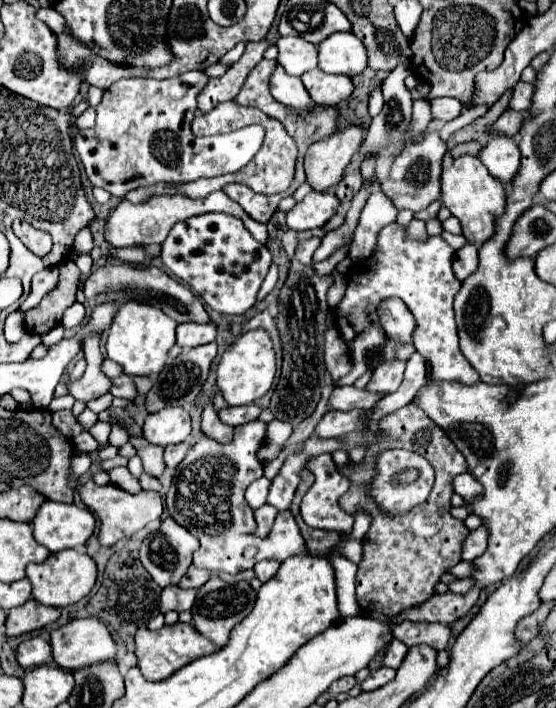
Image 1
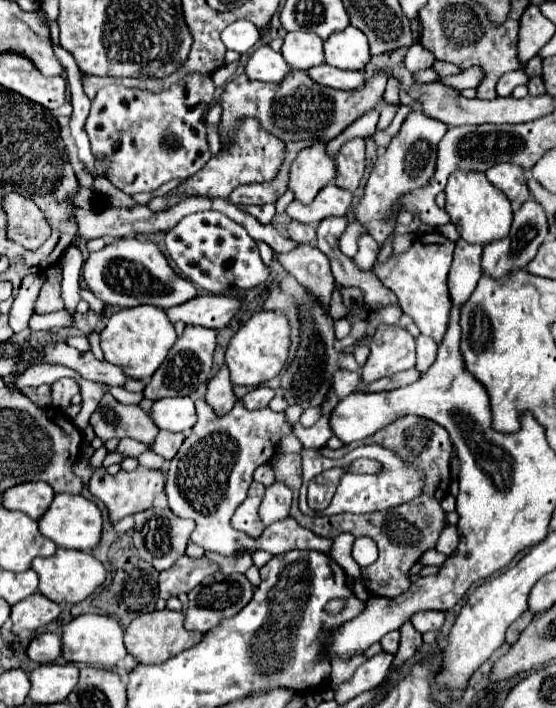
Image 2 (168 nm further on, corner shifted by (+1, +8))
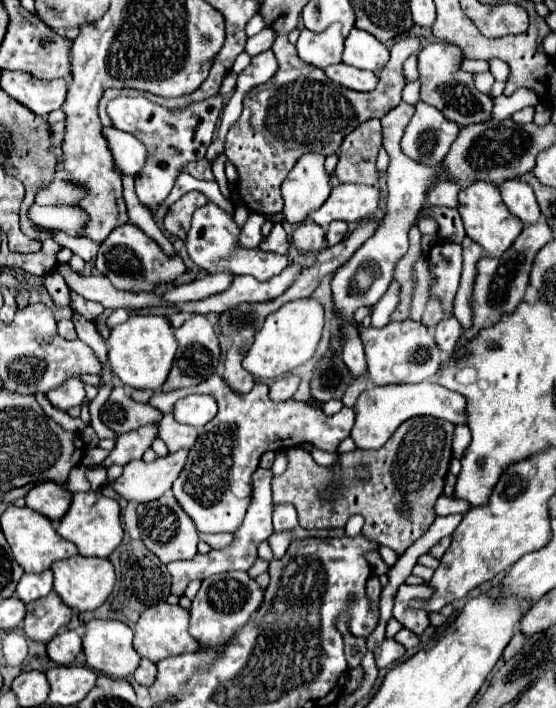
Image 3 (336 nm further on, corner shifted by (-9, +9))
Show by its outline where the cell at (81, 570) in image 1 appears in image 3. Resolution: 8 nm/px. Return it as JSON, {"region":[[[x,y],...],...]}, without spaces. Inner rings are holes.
{"region":[[[76,555],[70,559],[62,559],[52,565],[52,571],[54,571],[54,591],[62,597],[66,605],[78,611],[94,611],[96,607],[100,607],[110,597],[116,581],[112,563],[108,559],[98,557]]]}

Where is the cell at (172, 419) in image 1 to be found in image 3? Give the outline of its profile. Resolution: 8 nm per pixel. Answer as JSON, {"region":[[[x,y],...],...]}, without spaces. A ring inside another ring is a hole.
{"region":[[[188,395],[174,407],[174,419],[184,425],[202,429],[218,413],[218,405],[210,395]]]}

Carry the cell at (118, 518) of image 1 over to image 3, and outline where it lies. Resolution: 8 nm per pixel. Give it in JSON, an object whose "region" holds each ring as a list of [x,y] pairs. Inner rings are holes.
{"region":[[[180,449],[178,453],[168,453],[166,457],[160,457],[152,463],[146,463],[142,459],[130,461],[124,465],[122,477],[112,483],[112,487],[128,501],[154,501],[170,491],[172,483],[184,469],[186,457],[188,449]]]}

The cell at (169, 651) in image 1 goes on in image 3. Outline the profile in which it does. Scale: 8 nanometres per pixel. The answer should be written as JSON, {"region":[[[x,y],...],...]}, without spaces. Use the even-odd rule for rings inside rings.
{"region":[[[156,603],[148,607],[136,627],[134,627],[134,649],[140,657],[150,659],[152,663],[158,663],[166,657],[172,655],[182,655],[182,653],[196,653],[200,649],[200,643],[188,633],[188,611],[182,609],[180,605],[170,605],[170,603]]]}

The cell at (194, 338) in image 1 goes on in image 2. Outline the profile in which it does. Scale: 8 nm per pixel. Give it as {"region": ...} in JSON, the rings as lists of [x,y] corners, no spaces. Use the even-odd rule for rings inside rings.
{"region":[[[206,294],[196,296],[190,302],[184,302],[176,308],[166,310],[170,322],[184,322],[188,326],[204,326],[212,330],[224,328],[232,316],[238,312],[240,300],[226,294]]]}

